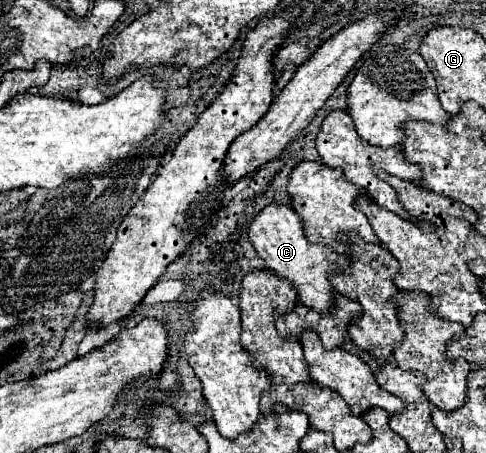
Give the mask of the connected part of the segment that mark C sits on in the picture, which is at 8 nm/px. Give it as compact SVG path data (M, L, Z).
M278 203L266 205L248 225L248 239L258 251L258 255L264 259L268 269L272 269L278 277L292 281L300 303L320 313L332 309L334 287L330 285L328 275L346 269L348 263L344 255L334 253L330 247L310 243L302 231L302 221L298 219L292 207Z

